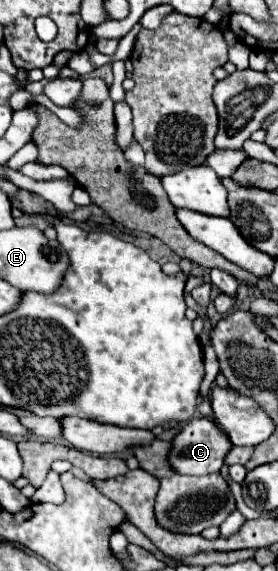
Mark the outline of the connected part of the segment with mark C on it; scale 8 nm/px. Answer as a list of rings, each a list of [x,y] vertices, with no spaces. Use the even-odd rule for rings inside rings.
[[[194,418],[186,422],[180,432],[172,440],[172,452],[170,452],[170,464],[178,474],[188,474],[188,476],[204,476],[218,472],[228,450],[230,450],[228,438],[214,426],[212,420],[208,418]]]

